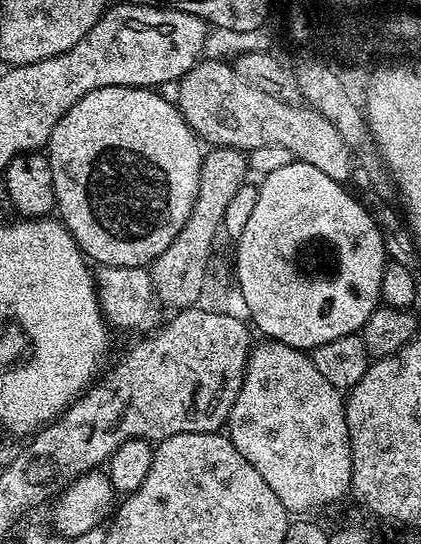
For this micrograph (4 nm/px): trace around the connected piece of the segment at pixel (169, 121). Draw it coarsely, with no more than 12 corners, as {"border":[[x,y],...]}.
{"border":[[151,88],[54,126],[55,211],[89,261],[174,242],[202,144]]}

